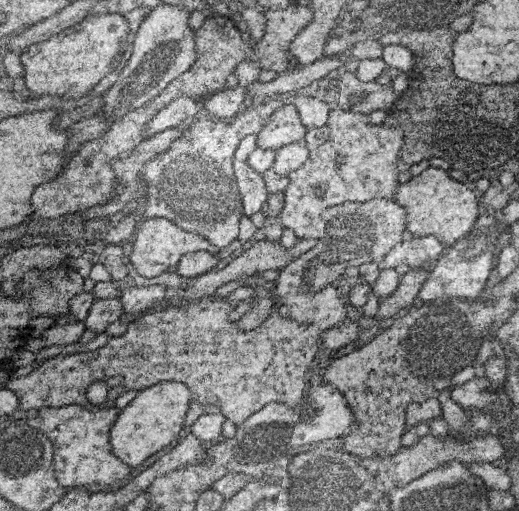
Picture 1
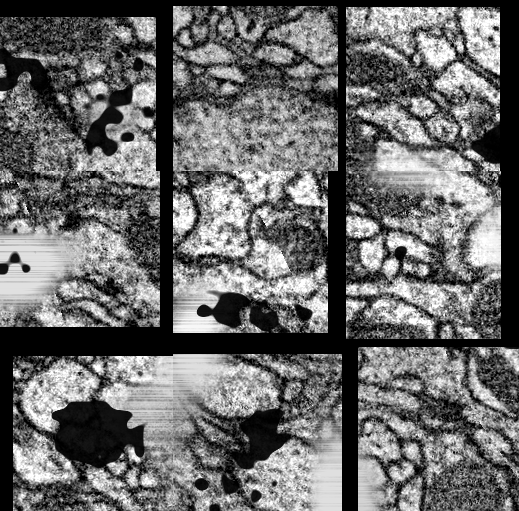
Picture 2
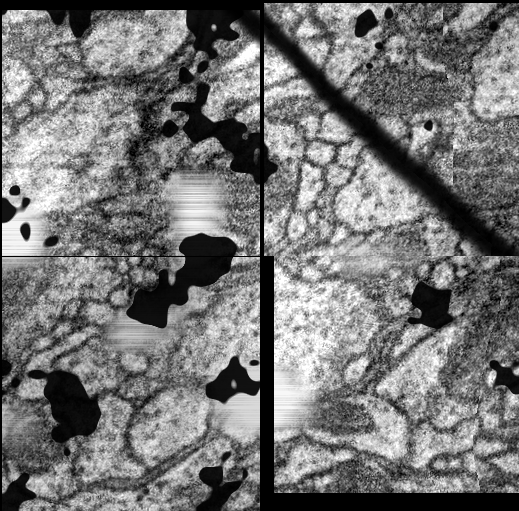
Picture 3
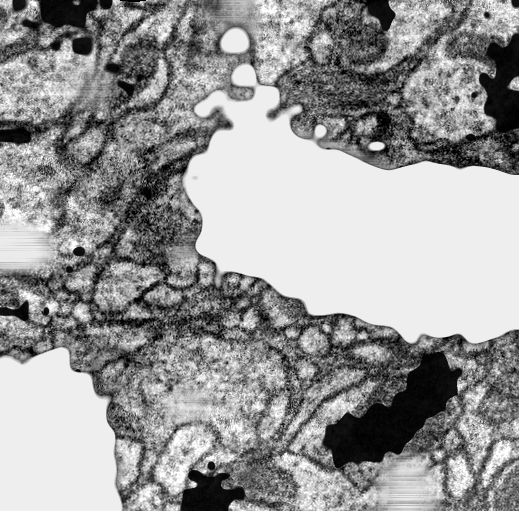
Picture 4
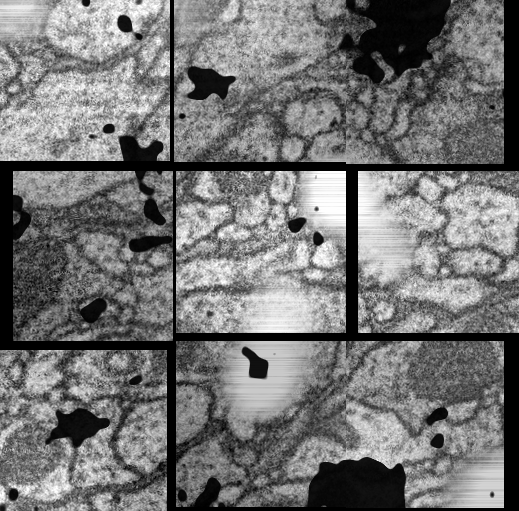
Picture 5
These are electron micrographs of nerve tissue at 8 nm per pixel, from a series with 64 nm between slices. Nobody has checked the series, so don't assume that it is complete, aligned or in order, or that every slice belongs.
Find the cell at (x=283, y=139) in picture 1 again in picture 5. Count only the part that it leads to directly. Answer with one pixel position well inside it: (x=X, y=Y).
(x=315, y=112)

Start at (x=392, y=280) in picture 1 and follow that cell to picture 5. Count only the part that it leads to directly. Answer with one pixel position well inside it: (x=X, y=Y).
(x=425, y=258)

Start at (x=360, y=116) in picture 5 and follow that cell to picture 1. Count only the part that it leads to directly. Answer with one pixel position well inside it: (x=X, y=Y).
(x=360, y=97)

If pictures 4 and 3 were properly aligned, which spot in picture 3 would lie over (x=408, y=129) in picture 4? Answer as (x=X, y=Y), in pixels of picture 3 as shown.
(x=471, y=98)

